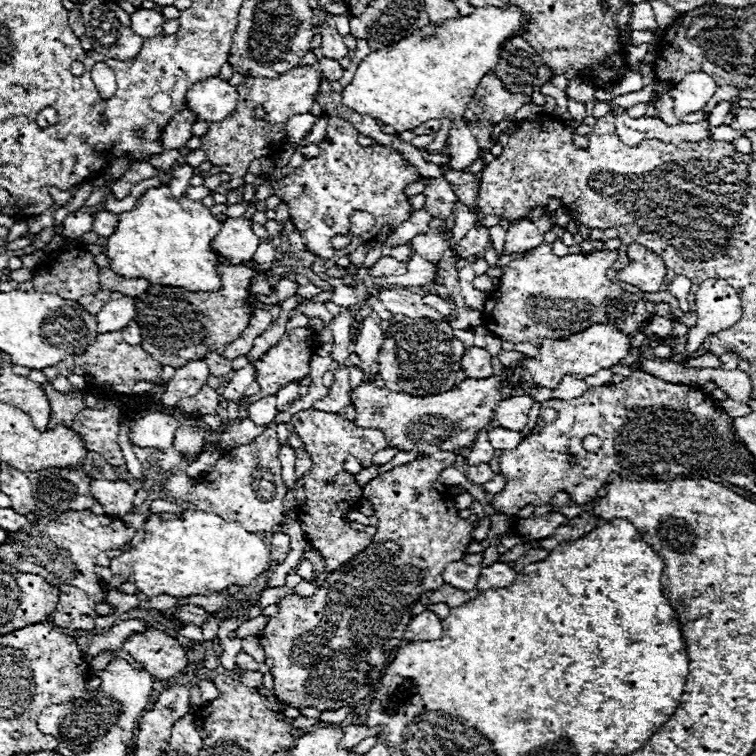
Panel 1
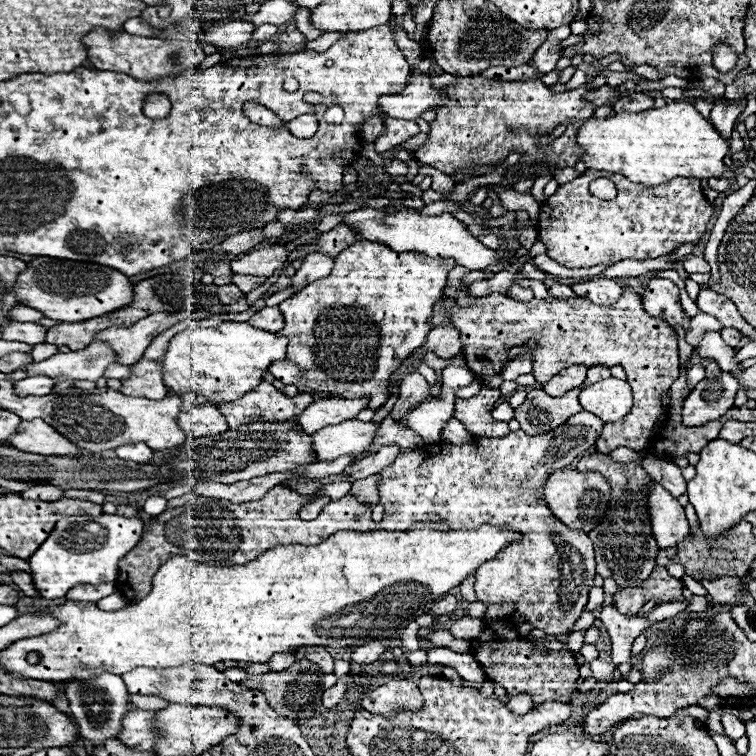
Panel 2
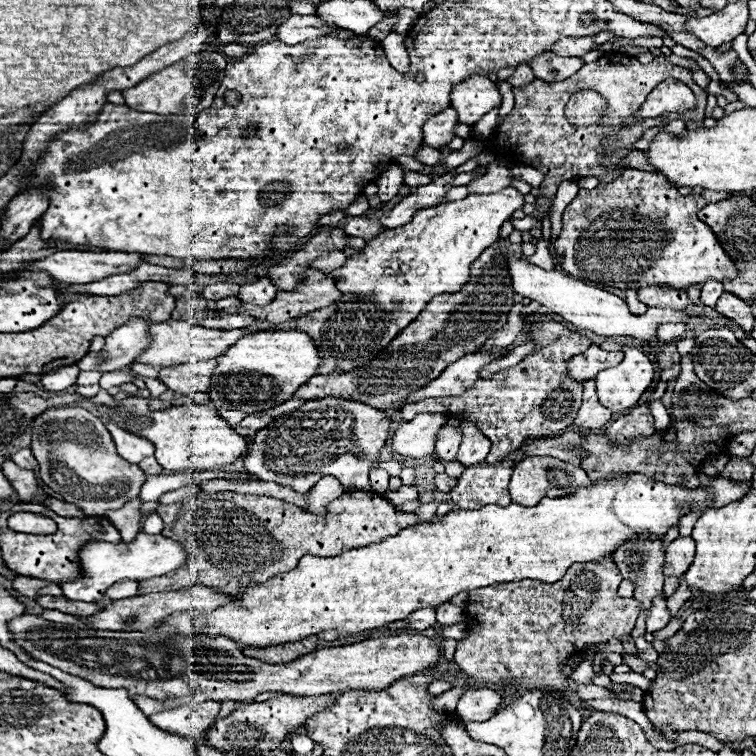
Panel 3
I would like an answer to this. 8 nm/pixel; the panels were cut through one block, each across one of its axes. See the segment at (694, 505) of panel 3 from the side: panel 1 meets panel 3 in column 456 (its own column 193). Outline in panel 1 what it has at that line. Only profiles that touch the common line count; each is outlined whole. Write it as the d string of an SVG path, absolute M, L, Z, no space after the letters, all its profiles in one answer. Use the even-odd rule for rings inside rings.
M184 510L174 520L162 520L158 514L150 514L144 524L144 540L132 550L110 560L110 570L116 582L132 582L144 596L168 594L174 598L186 598L190 594L216 594L228 586L248 586L254 578L270 568L270 546L262 536L244 530L238 522L226 522L212 512Z

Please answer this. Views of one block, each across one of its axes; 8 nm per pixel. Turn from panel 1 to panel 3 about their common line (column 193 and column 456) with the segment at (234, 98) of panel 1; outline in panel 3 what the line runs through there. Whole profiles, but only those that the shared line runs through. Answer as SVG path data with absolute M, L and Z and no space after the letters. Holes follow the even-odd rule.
M472 76L452 90L452 108L458 112L462 124L474 126L486 112L500 106L502 94L498 84L488 76Z

